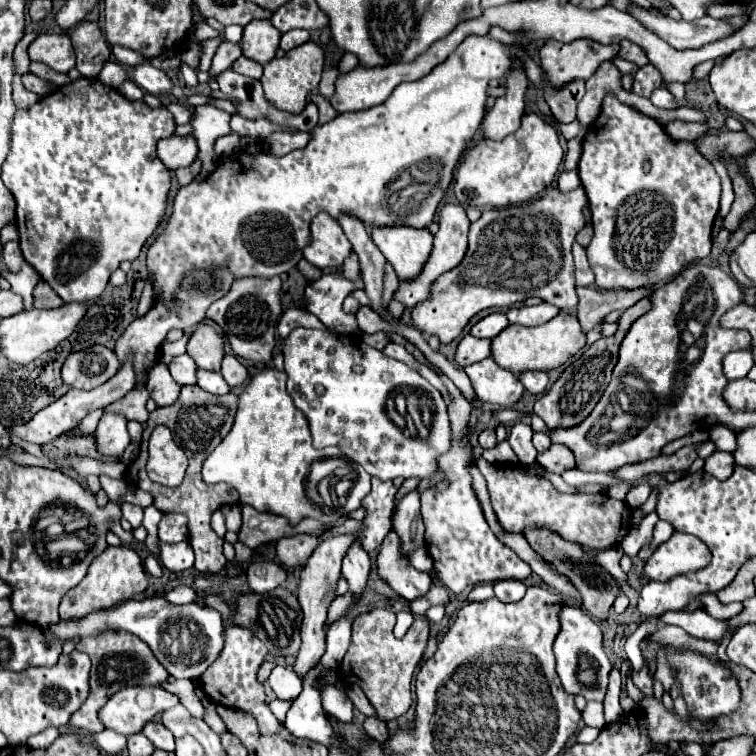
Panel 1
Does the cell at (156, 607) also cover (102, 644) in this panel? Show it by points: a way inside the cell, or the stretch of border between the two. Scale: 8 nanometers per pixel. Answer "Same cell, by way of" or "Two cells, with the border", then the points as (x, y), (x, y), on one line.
Two cells, with the border (76, 642), (85, 637), (97, 636), (100, 632), (105, 632), (107, 629), (120, 629), (138, 636), (140, 640), (148, 644), (153, 655), (156, 656)

